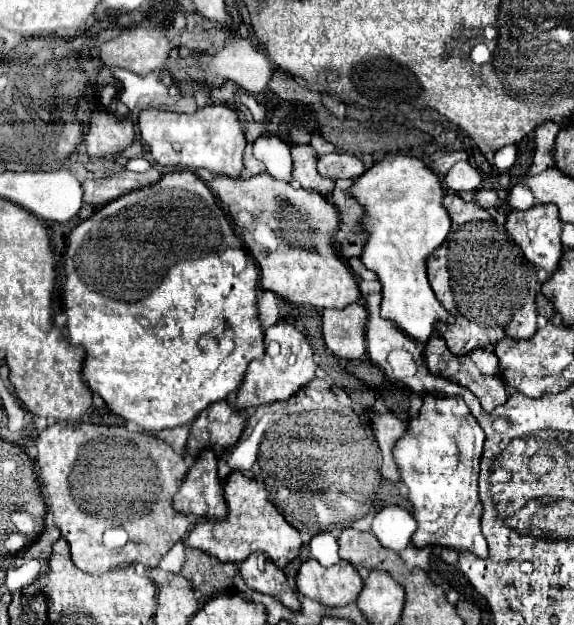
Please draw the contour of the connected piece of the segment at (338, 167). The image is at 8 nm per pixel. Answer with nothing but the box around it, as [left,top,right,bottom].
[317,154,365,180]

